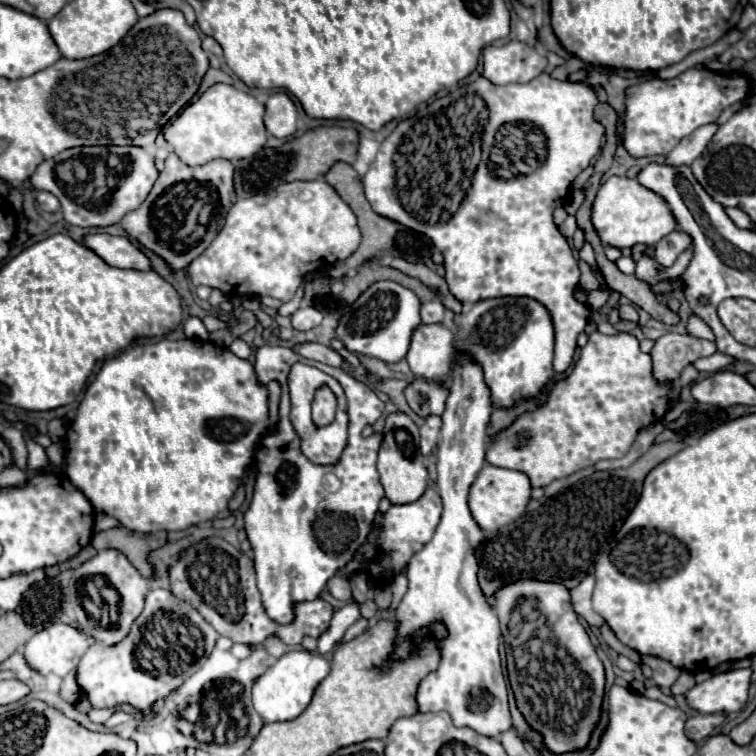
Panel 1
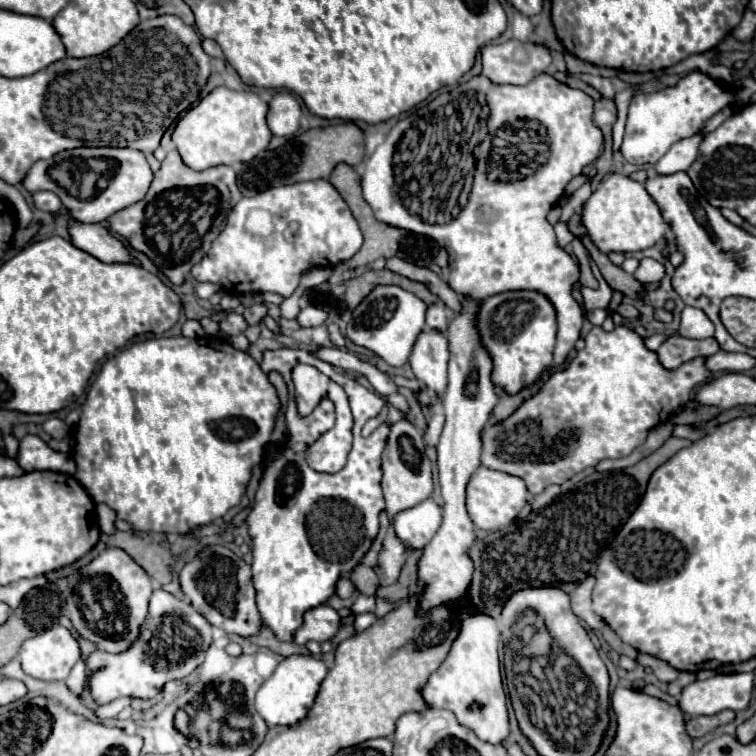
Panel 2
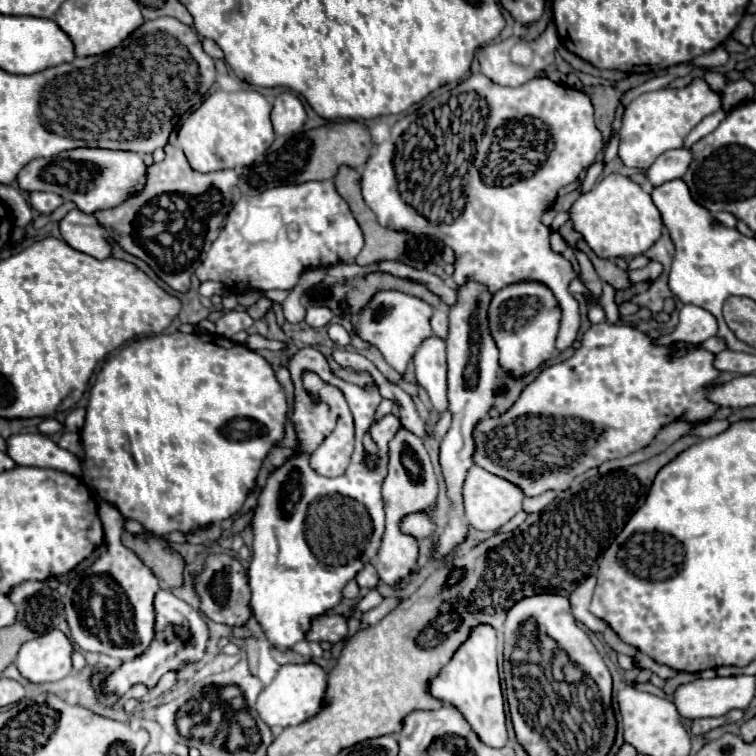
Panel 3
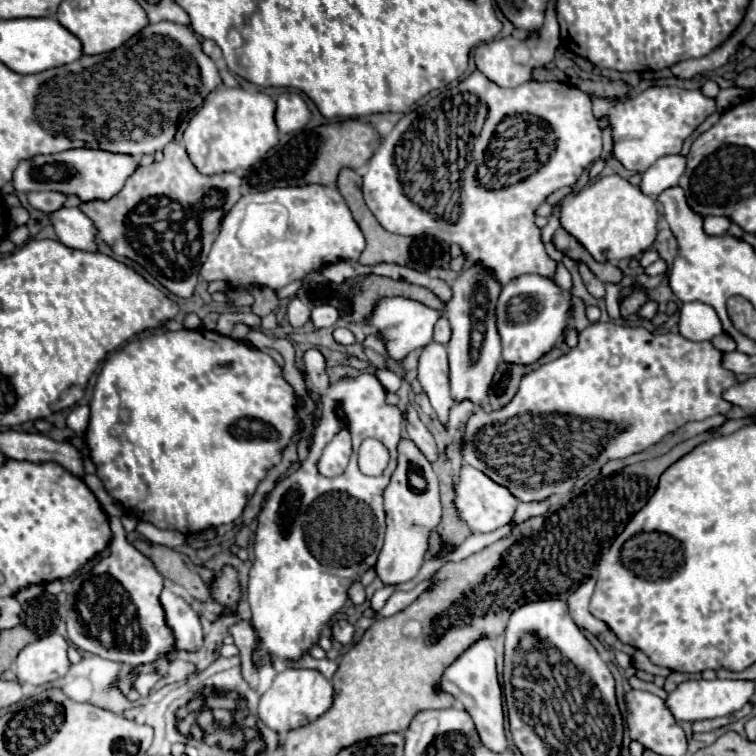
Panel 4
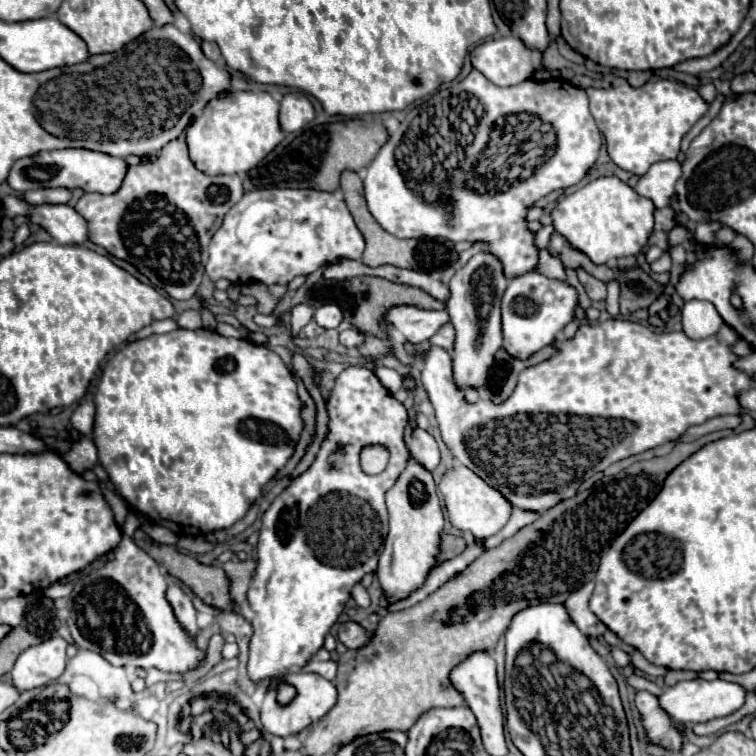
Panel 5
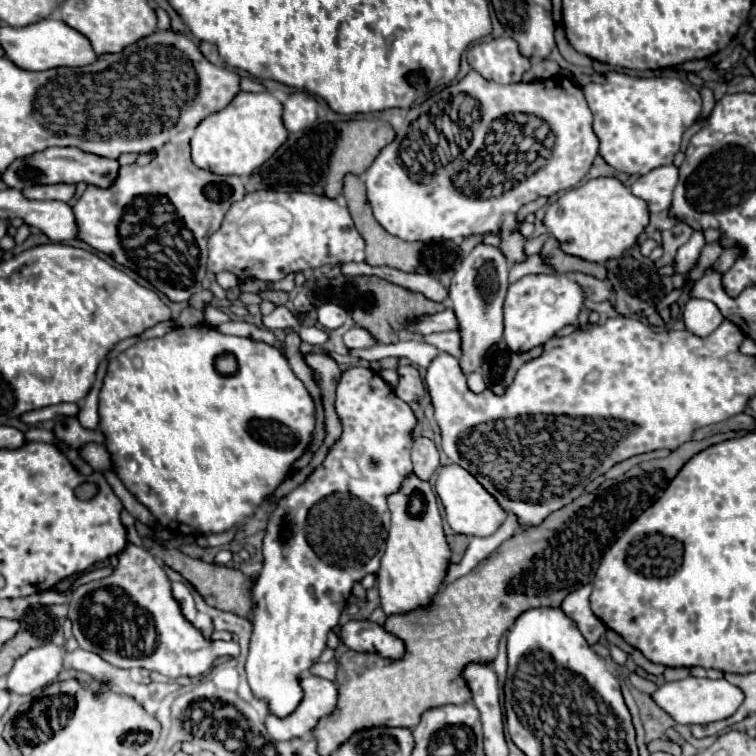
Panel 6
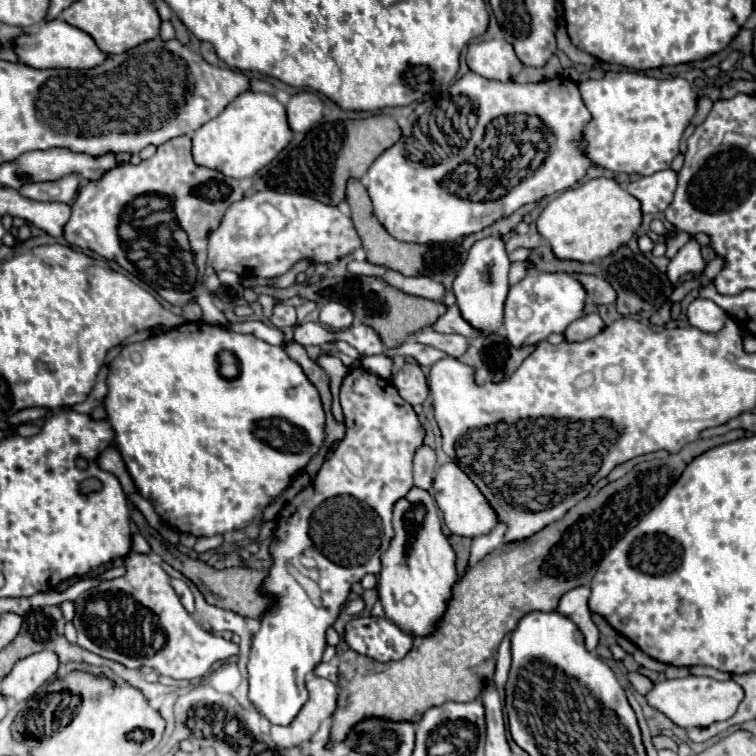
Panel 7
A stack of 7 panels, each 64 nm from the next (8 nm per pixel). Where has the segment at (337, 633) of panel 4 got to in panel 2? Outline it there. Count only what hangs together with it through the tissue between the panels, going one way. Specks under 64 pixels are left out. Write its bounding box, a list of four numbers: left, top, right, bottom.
[292,604,340,644]

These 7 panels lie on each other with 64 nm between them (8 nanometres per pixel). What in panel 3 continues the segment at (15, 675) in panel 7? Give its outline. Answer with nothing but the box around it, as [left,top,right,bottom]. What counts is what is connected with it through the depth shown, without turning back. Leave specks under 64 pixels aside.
[16,630,74,682]

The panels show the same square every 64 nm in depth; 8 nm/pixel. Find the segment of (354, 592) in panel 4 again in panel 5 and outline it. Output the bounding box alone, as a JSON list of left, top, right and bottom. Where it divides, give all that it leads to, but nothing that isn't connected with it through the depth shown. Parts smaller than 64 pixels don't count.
[352,582,370,608]

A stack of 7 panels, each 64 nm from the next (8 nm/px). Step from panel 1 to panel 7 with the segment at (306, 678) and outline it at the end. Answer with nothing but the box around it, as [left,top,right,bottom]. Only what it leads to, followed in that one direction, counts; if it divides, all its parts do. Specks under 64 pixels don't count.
[270,676,336,748]

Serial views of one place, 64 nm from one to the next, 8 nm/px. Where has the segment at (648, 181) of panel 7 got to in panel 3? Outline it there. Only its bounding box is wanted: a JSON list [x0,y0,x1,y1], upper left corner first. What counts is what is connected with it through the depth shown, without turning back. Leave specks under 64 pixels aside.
[646,148,692,186]

